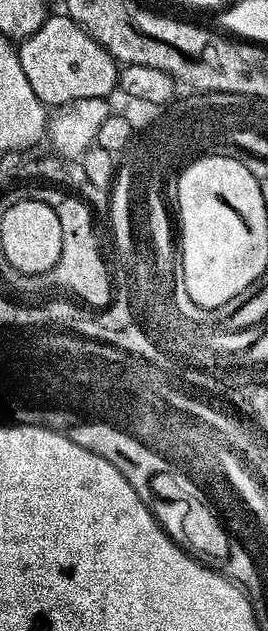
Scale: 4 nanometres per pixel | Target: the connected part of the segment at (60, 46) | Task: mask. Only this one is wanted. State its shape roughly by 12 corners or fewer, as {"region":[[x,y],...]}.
{"region":[[71,17],[21,38],[47,107],[107,98],[119,62]]}

